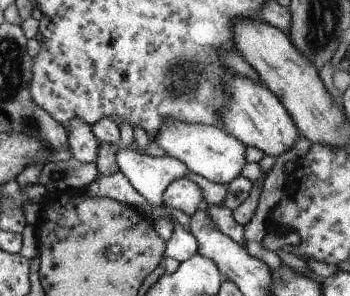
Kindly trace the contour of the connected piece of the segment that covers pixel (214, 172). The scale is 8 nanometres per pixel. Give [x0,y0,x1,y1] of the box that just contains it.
[153,119,247,183]

